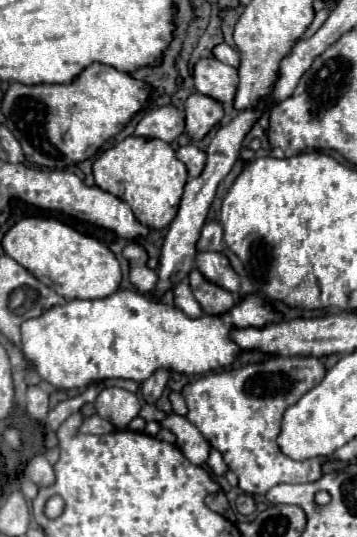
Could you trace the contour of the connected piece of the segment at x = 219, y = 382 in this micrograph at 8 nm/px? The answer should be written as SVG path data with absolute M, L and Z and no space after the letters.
M313 356L271 358L243 368L221 369L189 382L183 388L187 402L187 420L197 426L205 440L223 454L225 464L239 478L239 488L247 494L265 494L277 484L315 482L321 478L325 458L295 462L281 454L275 438L283 412L295 404L307 390L317 386L325 376L325 366Z

